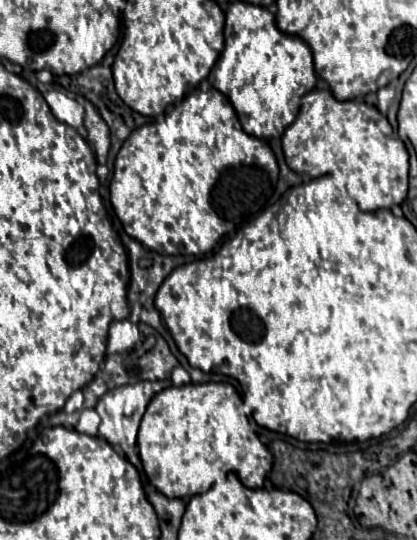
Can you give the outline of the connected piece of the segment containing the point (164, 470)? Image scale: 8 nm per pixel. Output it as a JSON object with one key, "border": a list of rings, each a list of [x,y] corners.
{"border":[[[189,383],[181,387],[167,387],[157,393],[143,415],[137,435],[139,455],[151,485],[155,485],[163,495],[183,499],[186,511],[193,495],[207,493],[215,483],[225,481],[229,473],[235,473],[245,487],[261,487],[273,465],[273,455],[259,441],[257,433],[249,425],[249,419],[241,415],[241,403],[243,401],[231,383]]]}

